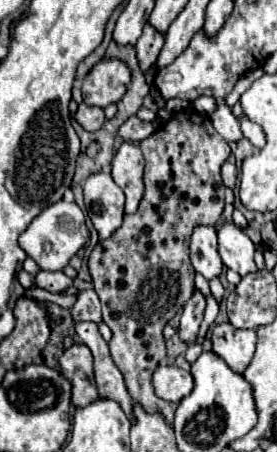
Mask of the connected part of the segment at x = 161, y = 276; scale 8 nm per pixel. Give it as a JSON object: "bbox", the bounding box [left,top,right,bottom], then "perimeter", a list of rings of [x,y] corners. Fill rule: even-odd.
{"bbox":[89,110,229,422],"perimeter":[[[183,110],[173,114],[173,118],[161,124],[149,138],[141,140],[141,150],[145,156],[145,196],[135,214],[127,214],[123,226],[107,240],[99,242],[89,256],[89,274],[93,278],[93,288],[103,306],[103,322],[111,328],[113,338],[109,340],[109,350],[115,366],[121,370],[127,390],[133,400],[143,404],[149,412],[163,412],[167,422],[173,422],[177,410],[175,402],[161,400],[155,390],[151,376],[157,364],[165,358],[165,324],[181,312],[185,302],[195,292],[195,270],[189,260],[189,242],[195,226],[215,226],[225,202],[225,186],[221,182],[221,164],[229,158],[229,144],[215,134],[209,116],[201,116],[195,110]]]}

